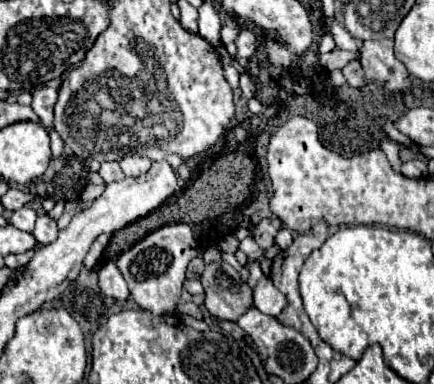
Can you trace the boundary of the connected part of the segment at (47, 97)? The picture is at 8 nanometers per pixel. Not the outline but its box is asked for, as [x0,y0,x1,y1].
[32,85,57,131]

